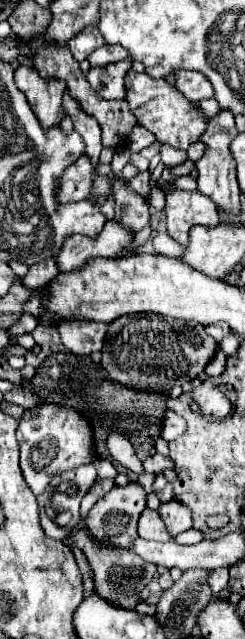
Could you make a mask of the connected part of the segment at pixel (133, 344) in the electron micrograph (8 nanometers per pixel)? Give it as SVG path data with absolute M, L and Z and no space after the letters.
M132 314L110 322L102 346L102 368L110 380L122 386L142 392L168 392L172 386L182 386L196 378L214 356L216 346L216 340L198 322L182 322L158 314Z

